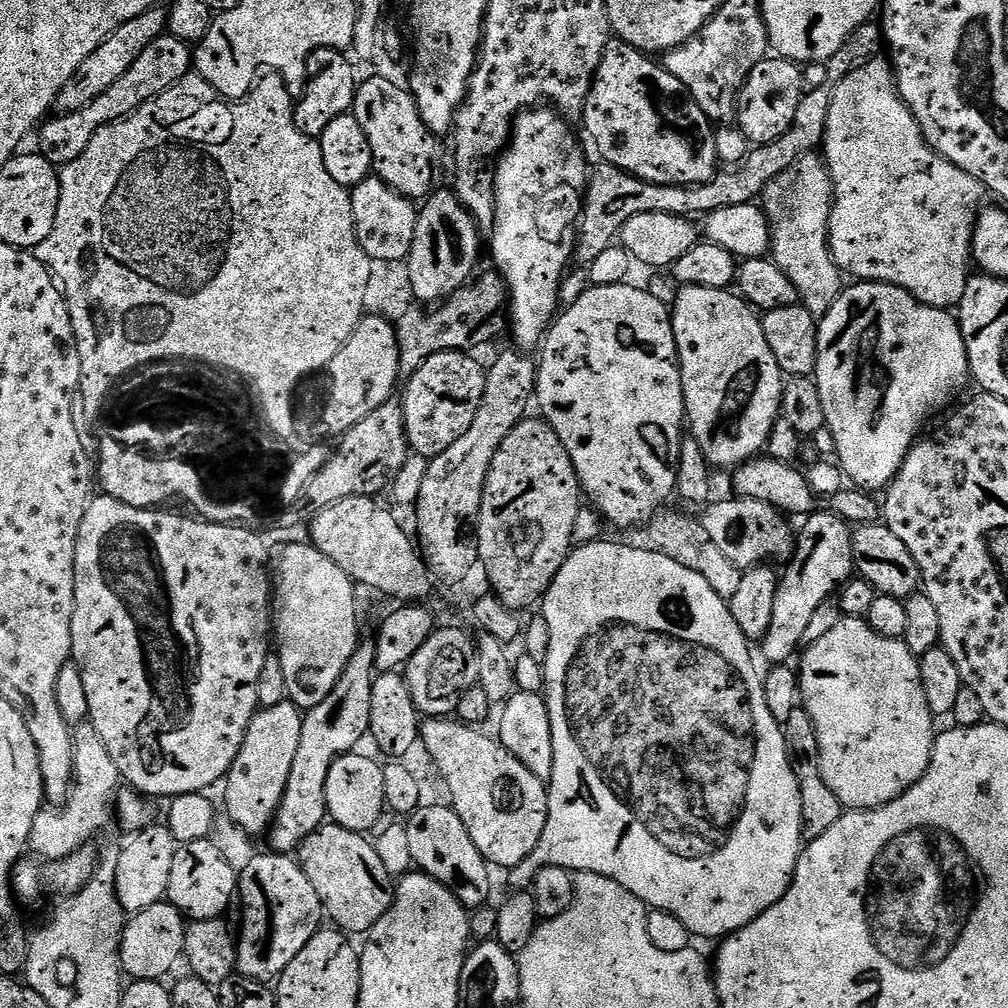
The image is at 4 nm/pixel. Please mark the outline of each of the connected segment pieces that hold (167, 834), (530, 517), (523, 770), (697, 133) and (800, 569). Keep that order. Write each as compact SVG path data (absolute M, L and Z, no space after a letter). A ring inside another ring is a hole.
M164 822L149 824L129 840L132 841L121 850L120 858L114 862L116 893L125 913L135 914L146 910L146 906L161 903L167 897L170 870L174 870L174 858L178 845L171 829Z
M525 418L514 426L514 430L510 430L508 437L502 442L502 446L498 446L498 450L494 454L494 462L488 471L486 478L486 486L482 494L482 506L480 513L476 519L476 549L480 555L479 563L484 564L484 572L488 575L488 580L492 583L491 591L495 597L504 604L509 610L521 610L520 608L528 608L531 604L539 605L544 599L544 595L548 592L548 588L554 582L554 578L558 574L558 570L562 570L562 566L568 561L568 553L573 551L572 535L574 534L574 522L578 522L578 514L582 507L582 489L580 479L576 476L574 466L570 462L570 454L562 446L562 442L558 438L558 434L548 421L543 418Z
M428 718L422 724L422 748L428 751L430 759L436 763L448 792L452 795L450 807L466 826L474 846L483 854L489 865L500 868L516 868L529 855L535 853L538 842L546 830L548 821L548 790L545 781L535 776L513 754L504 749L499 739L480 732L479 727L462 724L455 718Z
M609 39L584 103L584 128L589 138L596 143L596 152L604 159L605 165L620 168L651 184L687 186L710 182L718 171L713 125L682 84L657 61L655 64L652 60L655 59L651 55L630 46L624 40Z
M817 510L803 521L804 529L799 529L794 540L792 555L787 561L788 569L782 572L779 577L780 585L774 598L774 618L770 618L770 630L765 634L762 647L764 656L769 660L769 665L787 665L792 659L791 656L796 651L801 651L805 643L804 635L810 626L810 618L818 611L818 606L822 606L824 600L833 599L839 589L843 588L854 576L854 565L852 563L852 533L853 525L837 512L829 510Z

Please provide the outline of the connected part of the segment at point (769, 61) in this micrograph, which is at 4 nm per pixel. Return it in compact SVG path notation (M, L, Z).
M766 58L762 62L758 62L758 66L754 66L754 70L750 70L746 82L736 95L734 120L739 132L752 146L769 144L782 138L782 134L786 134L786 130L790 130L790 126L794 122L794 114L798 114L798 102L803 97L801 65L783 58Z

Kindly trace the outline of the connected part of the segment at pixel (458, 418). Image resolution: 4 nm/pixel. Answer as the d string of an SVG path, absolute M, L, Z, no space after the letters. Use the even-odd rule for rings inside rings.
M464 350L439 352L407 377L408 385L404 388L404 400L402 399L404 432L408 435L408 447L415 455L417 452L423 458L431 458L442 454L442 450L454 446L454 442L458 442L458 438L462 438L462 434L470 430L470 422L474 422L474 414L478 414L478 406L484 397L486 368L468 356L471 355Z

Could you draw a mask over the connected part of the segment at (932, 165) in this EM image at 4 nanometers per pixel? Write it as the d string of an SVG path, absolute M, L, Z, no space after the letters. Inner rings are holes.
M877 58L866 62L866 66L858 66L842 82L835 85L832 90L832 101L830 102L830 114L826 118L826 130L824 131L824 142L822 145L822 156L826 161L828 174L832 178L832 213L828 223L828 249L832 252L832 260L841 273L852 275L853 279L862 282L885 283L898 285L907 290L920 304L930 305L931 308L940 308L944 311L959 307L962 295L968 285L972 255L974 252L974 233L976 231L976 217L982 211L985 203L986 189L979 180L966 174L958 166L954 166L946 158L942 158L932 149L920 132L918 122L914 114L904 105L900 91L896 89L896 74L887 59Z

